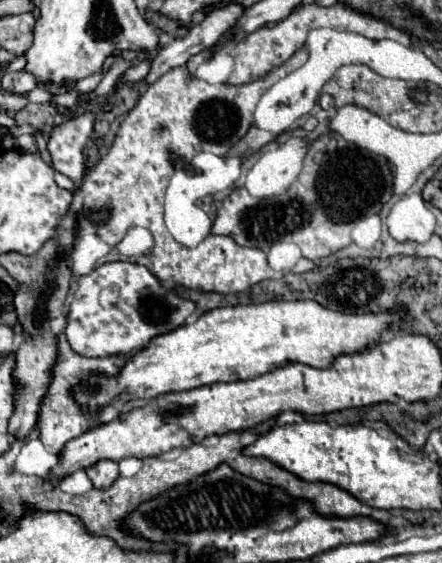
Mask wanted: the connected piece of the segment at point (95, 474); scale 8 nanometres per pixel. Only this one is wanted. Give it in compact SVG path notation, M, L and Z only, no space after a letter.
M98 461L96 465L92 465L86 471L86 475L90 477L90 481L92 481L92 485L96 489L108 489L118 479L118 463L114 463L114 461Z

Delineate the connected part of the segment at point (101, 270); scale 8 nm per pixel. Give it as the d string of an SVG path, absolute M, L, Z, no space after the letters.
M130 261L104 263L90 275L80 277L68 311L66 337L72 349L84 357L126 355L148 345L152 337L184 325L192 313L196 313L196 305L180 299L174 289L158 281L146 267Z

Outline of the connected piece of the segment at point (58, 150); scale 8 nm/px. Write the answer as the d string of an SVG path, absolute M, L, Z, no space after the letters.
M84 113L60 127L54 127L48 141L48 151L54 161L54 169L72 181L80 181L86 169L84 147L92 133L94 115Z

